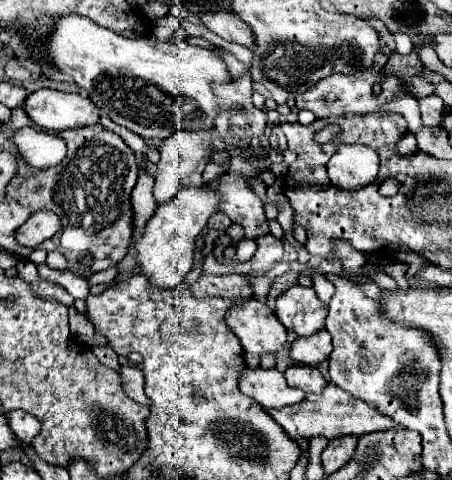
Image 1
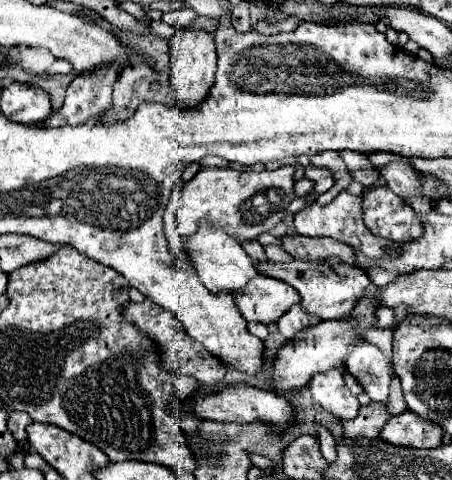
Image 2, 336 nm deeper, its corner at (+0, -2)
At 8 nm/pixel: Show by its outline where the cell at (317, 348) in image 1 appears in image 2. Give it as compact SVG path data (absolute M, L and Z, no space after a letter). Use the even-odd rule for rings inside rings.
M295 304L277 320L277 328L285 338L289 338L293 336L293 332L297 332L297 328L309 328L309 324L319 324L319 322L321 322L319 316L313 316Z

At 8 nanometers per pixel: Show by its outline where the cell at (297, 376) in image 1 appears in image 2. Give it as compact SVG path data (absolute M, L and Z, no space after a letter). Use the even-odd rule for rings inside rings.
M343 368L313 376L313 384L309 384L309 388L313 398L335 418L351 420L359 414L361 404L343 382Z

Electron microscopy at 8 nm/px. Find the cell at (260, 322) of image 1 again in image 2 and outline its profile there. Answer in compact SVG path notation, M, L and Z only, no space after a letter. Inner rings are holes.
M201 222L199 230L185 240L185 250L195 266L197 276L211 292L221 292L221 290L235 292L237 288L243 288L249 282L249 278L257 274L257 270L253 268L253 260L245 254L241 244L225 230L213 228L209 222Z

